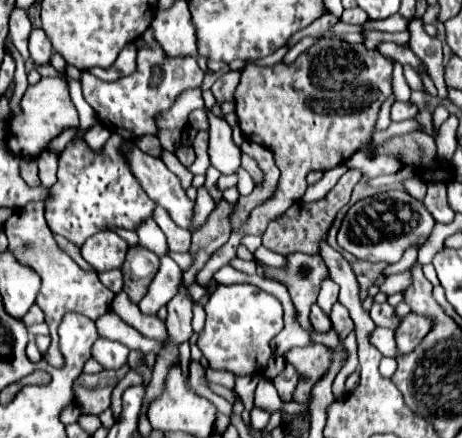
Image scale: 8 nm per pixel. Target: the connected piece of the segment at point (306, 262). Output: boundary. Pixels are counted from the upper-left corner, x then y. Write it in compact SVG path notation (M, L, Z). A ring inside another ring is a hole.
M295 252L287 258L289 258L287 272L273 270L267 266L263 266L263 270L269 278L275 278L287 286L291 300L299 312L301 328L311 332L309 330L309 308L315 304L319 284L323 278L327 278L327 270L325 270L323 258L319 258L319 254L307 256L307 254Z

